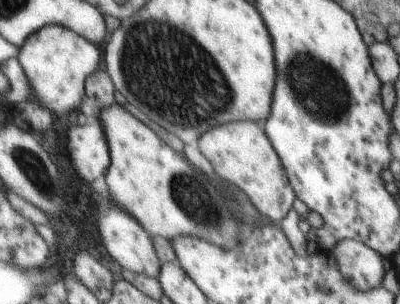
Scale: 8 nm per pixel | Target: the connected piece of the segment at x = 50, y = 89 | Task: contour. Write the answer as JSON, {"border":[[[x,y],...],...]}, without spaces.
{"border":[[[47,25],[27,39],[16,58],[33,92],[32,100],[40,101],[39,104],[54,115],[64,117],[87,100],[87,79],[98,70],[102,53],[94,42],[78,35],[72,28]]]}

